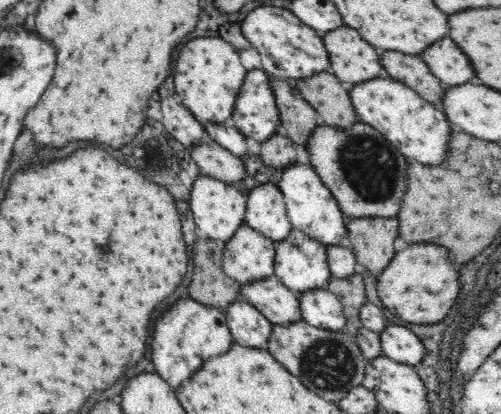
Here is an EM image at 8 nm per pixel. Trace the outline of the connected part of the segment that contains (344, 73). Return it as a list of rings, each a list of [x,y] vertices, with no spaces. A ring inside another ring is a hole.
[[[338,27],[336,31],[320,35],[326,52],[328,52],[328,71],[338,78],[342,87],[350,90],[354,85],[358,85],[358,83],[362,83],[366,79],[374,79],[374,77],[381,76],[382,65],[380,65],[380,59],[376,55],[374,47],[370,47],[354,29]]]

